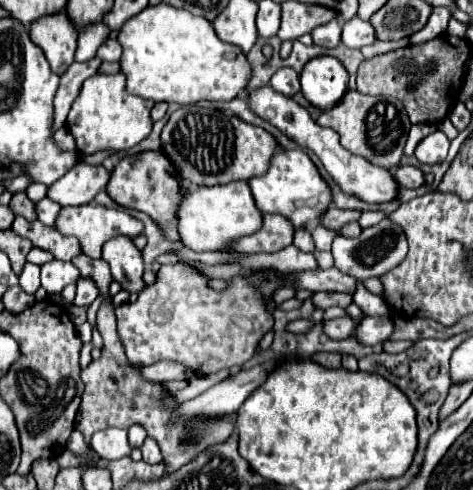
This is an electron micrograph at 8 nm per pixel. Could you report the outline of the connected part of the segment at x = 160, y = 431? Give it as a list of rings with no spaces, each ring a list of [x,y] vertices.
[[[101,304],[99,312],[97,312],[97,324],[99,324],[99,332],[103,336],[103,350],[101,350],[99,360],[93,360],[85,370],[81,370],[81,378],[85,382],[85,392],[81,396],[81,406],[79,406],[79,414],[77,414],[77,430],[81,430],[81,434],[85,436],[85,442],[87,442],[95,461],[99,461],[100,458],[90,445],[91,436],[97,430],[105,430],[105,428],[129,428],[131,424],[145,426],[147,434],[151,438],[155,438],[157,444],[161,446],[163,458],[167,462],[167,472],[177,470],[179,466],[187,464],[207,446],[225,442],[229,438],[229,434],[235,428],[235,424],[233,424],[235,414],[217,418],[217,420],[213,420],[213,418],[211,420],[183,420],[177,424],[169,424],[167,420],[169,420],[171,410],[159,412],[159,384],[145,382],[139,376],[139,370],[135,370],[133,366],[127,364],[127,358],[123,354],[123,348],[121,348],[121,342],[117,336],[113,306]]]

